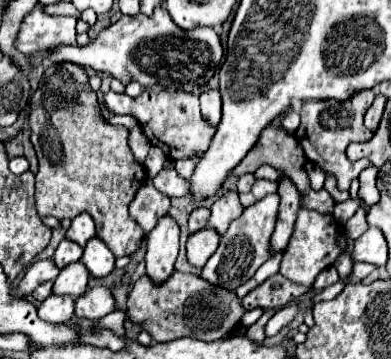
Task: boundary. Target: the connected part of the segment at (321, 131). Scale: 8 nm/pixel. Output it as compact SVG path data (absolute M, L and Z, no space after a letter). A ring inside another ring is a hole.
M367 89L367 91L359 91L355 93L351 99L347 101L337 101L337 99L325 99L325 101L305 101L303 109L301 109L301 125L295 131L295 137L299 141L299 145L305 151L305 157L315 163L317 167L321 167L325 173L333 175L337 179L337 189L339 191L347 191L349 183L359 177L359 173L363 169L367 169L371 165L369 159L359 159L359 161L351 161L347 157L347 145L353 141L367 141L371 139L375 133L369 131L363 125L363 115L365 111L371 107L375 99L375 91Z

